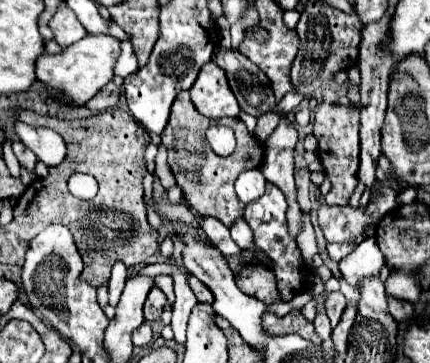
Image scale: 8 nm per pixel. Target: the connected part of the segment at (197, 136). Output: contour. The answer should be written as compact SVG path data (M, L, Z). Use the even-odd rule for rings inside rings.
M181 91L175 101L173 101L173 109L171 109L171 117L167 127L161 133L161 141L169 151L169 167L175 175L177 185L183 191L185 201L203 217L215 217L219 219L223 225L231 227L233 221L243 215L245 205L239 201L239 197L235 195L233 183L239 177L239 173L249 171L249 169L259 169L263 163L263 145L261 141L257 141L253 135L249 135L245 123L237 117L223 117L223 125L231 127L235 131L237 137L237 147L235 153L229 157L219 157L211 151L211 147L205 141L205 131L211 127L211 119L203 117L191 103L189 93Z

